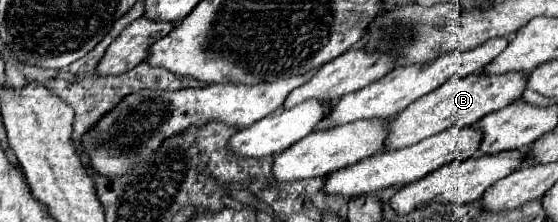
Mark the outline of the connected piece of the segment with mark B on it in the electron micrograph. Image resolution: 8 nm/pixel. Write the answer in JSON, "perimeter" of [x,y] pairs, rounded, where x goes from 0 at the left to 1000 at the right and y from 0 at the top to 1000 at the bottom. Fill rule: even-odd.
{"perimeter":[[[848,333],[833,351],[823,351],[823,342],[805,351],[794,387],[754,432],[697,550],[686,676],[719,676],[719,658],[747,649],[751,631],[787,604],[790,586],[805,568],[848,568],[869,514],[891,505],[912,477],[916,459],[930,450],[934,387],[941,387],[941,333],[905,333],[905,342]],[[711,640],[726,640],[726,649],[711,667]]]}

